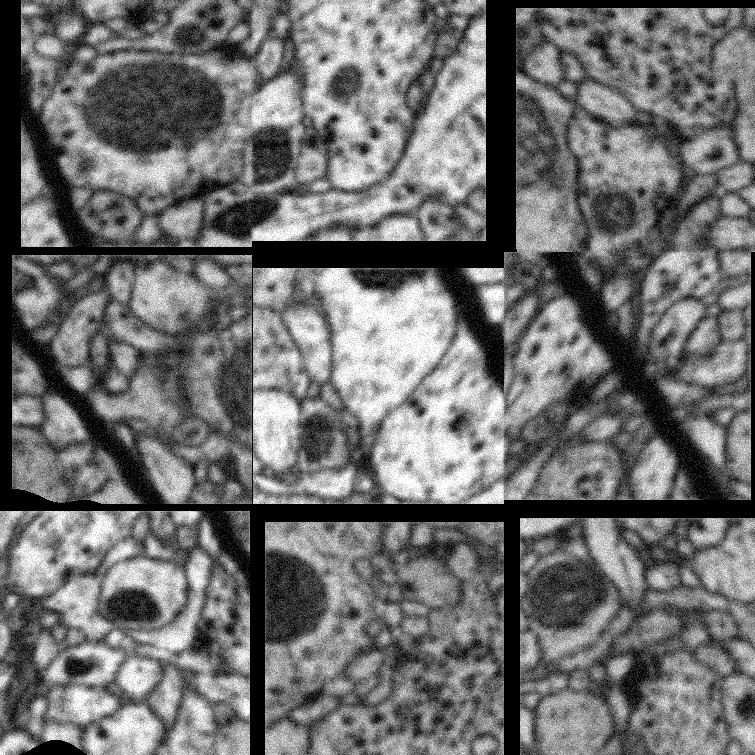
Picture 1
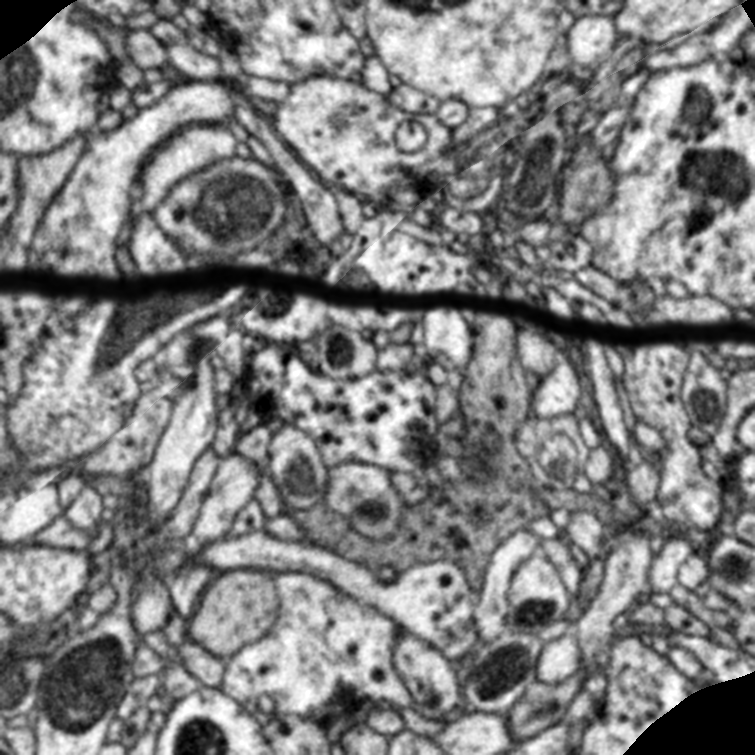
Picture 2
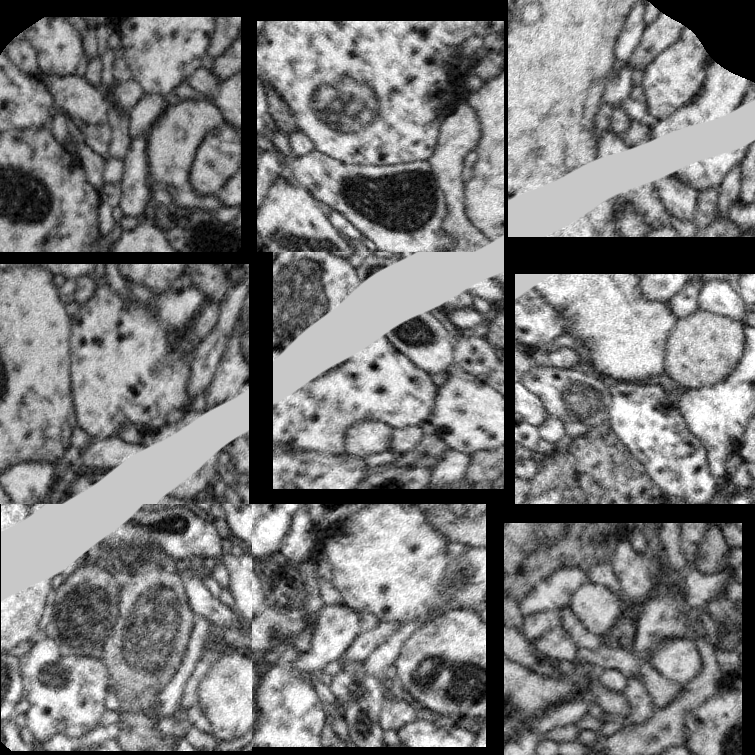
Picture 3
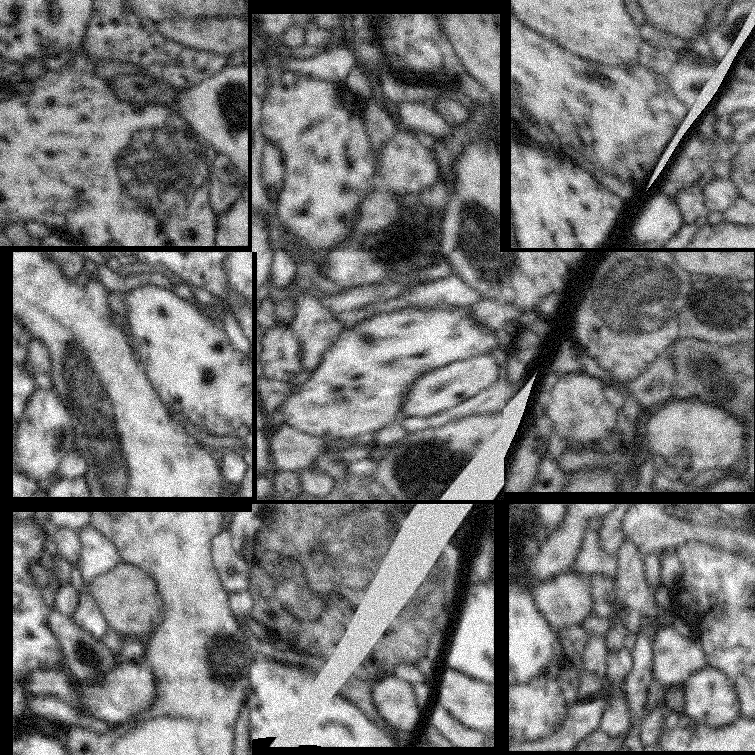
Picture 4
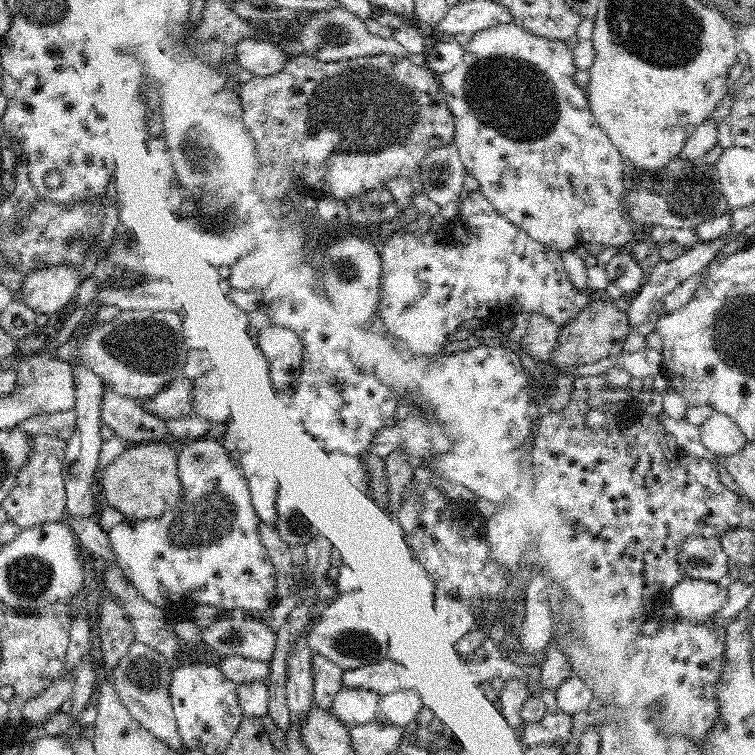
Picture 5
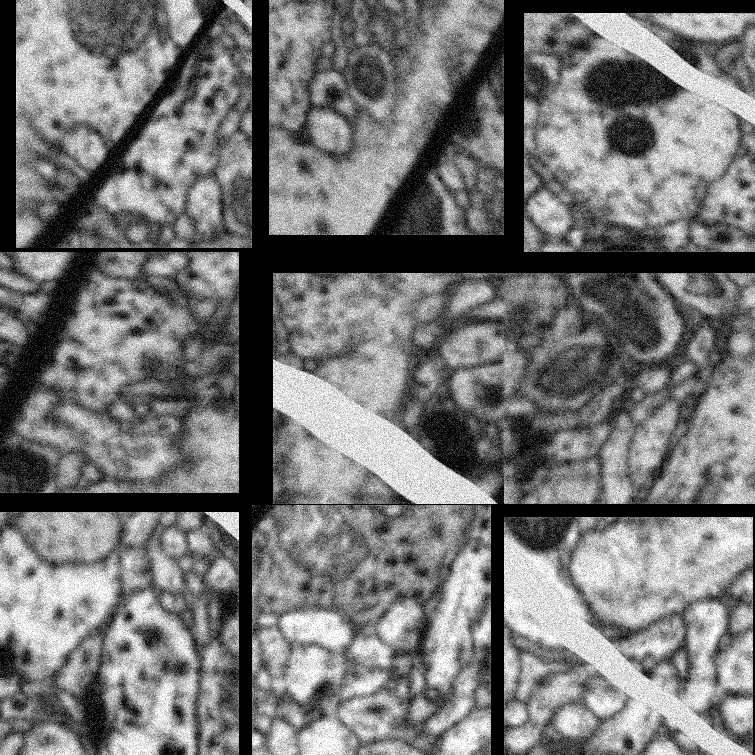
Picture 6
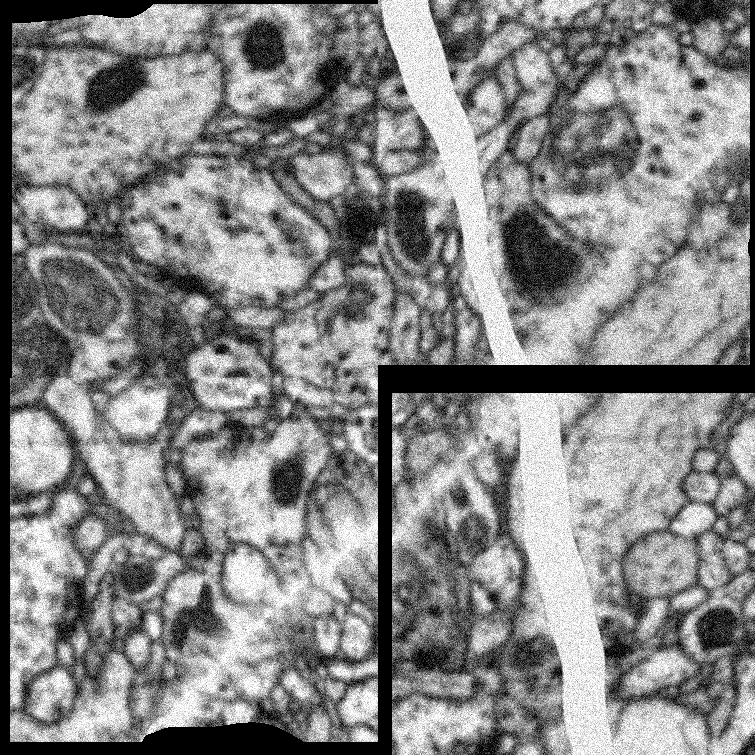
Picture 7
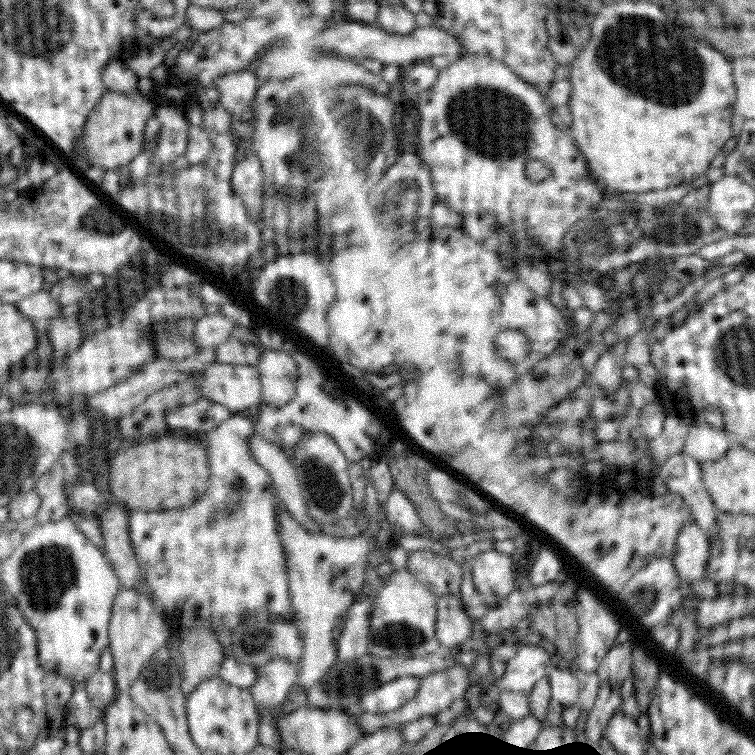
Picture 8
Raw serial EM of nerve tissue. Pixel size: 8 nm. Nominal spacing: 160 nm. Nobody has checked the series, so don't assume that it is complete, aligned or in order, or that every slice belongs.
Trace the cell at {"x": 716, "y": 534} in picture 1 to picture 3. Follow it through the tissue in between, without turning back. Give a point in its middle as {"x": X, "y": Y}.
{"x": 630, "y": 39}

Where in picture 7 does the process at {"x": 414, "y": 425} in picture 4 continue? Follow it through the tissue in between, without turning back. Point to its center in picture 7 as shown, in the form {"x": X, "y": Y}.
{"x": 306, "y": 393}

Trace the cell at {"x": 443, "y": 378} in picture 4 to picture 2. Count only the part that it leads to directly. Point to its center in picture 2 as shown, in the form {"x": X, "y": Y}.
{"x": 447, "y": 337}

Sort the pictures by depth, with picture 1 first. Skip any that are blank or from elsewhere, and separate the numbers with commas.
1, 5, 8, 2, 6, 3, 7, 4

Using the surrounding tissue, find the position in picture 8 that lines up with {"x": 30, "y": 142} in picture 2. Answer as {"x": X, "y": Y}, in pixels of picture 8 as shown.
{"x": 188, "y": 7}

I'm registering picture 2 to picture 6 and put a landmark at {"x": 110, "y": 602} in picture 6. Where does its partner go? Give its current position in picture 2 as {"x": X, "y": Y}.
{"x": 232, "y": 712}

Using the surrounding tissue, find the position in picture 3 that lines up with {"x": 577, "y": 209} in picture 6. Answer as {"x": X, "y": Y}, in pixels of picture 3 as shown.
{"x": 4, "y": 478}

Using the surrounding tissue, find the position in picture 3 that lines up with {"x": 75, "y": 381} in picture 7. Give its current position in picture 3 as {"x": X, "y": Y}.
{"x": 215, "y": 623}

